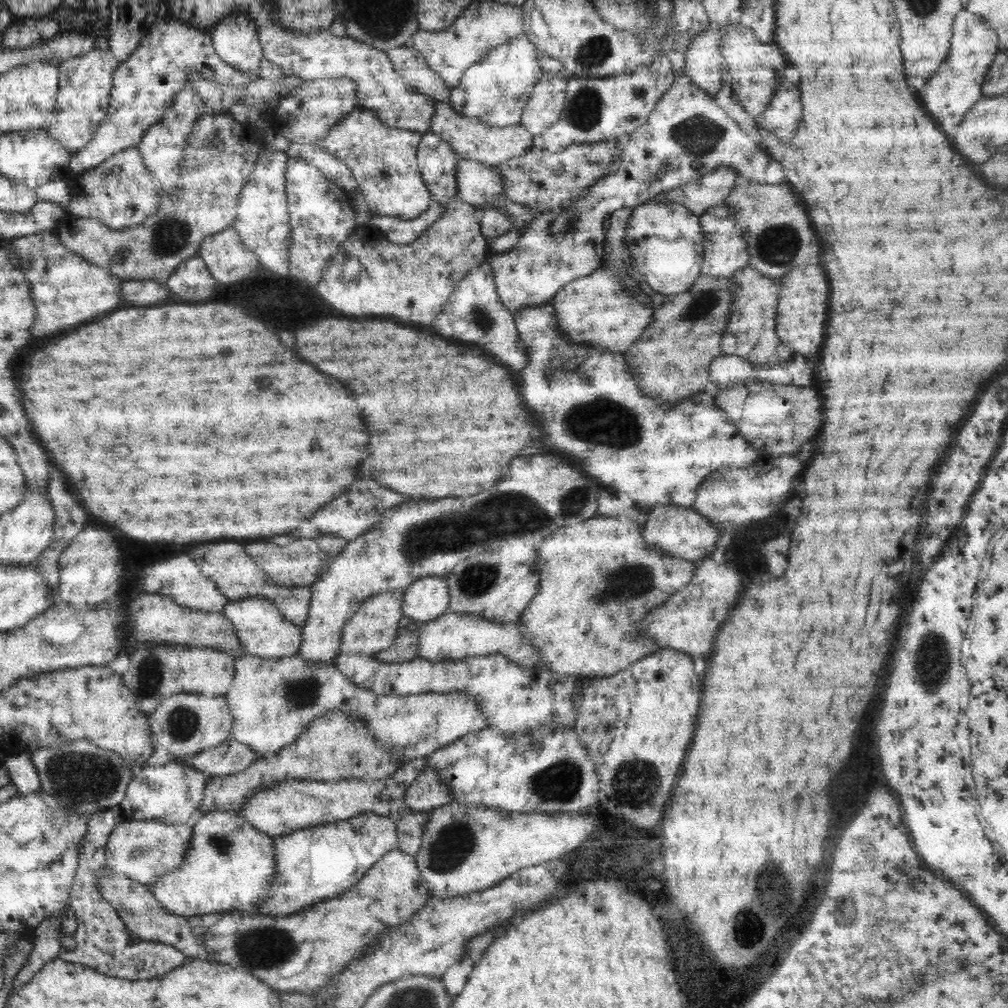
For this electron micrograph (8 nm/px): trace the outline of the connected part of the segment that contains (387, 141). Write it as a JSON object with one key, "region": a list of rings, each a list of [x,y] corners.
{"region":[[[357,107],[336,122],[316,145],[348,165],[358,183],[361,201],[372,214],[413,219],[426,212],[432,201],[418,170],[417,150],[422,136],[418,131],[391,129],[372,111]]]}

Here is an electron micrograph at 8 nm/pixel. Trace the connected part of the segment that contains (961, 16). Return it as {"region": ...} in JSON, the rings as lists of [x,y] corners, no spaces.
{"region":[[[966,8],[956,15],[948,56],[938,74],[934,74],[934,78],[930,78],[930,82],[920,92],[924,110],[948,136],[958,130],[958,122],[962,122],[970,106],[983,97],[982,85],[992,60],[999,52],[998,46],[997,32],[986,19],[972,14]]]}

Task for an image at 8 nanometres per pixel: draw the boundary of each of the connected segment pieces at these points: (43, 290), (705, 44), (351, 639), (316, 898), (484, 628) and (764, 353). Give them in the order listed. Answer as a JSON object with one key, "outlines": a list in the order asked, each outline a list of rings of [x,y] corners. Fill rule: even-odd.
{"outlines":[[[[55,231],[12,239],[11,243],[15,254],[24,261],[21,270],[28,279],[30,297],[36,305],[36,322],[30,330],[34,336],[50,336],[58,330],[68,330],[90,318],[96,318],[98,314],[110,312],[120,304],[123,280],[68,251]]],[[[710,26],[708,32],[698,33],[692,39],[685,54],[684,74],[712,97],[719,93],[722,74],[726,74],[726,63],[720,53],[724,32],[726,26]]],[[[405,589],[380,592],[369,596],[352,618],[344,624],[342,630],[342,642],[340,642],[340,654],[354,653],[360,655],[375,655],[381,650],[390,648],[398,636],[398,626],[402,620],[402,600],[404,600]]],[[[364,812],[346,820],[294,830],[274,844],[276,874],[260,904],[264,915],[278,917],[304,912],[308,908],[346,892],[384,856],[398,849],[397,821],[375,812]]],[[[448,610],[440,618],[423,623],[418,636],[418,657],[432,662],[457,661],[469,656],[501,654],[508,660],[530,669],[542,669],[540,655],[524,637],[520,622],[494,623],[476,613],[458,614]]],[[[744,266],[732,276],[737,284],[736,298],[729,311],[729,320],[722,334],[722,353],[734,355],[760,367],[774,365],[780,360],[788,360],[792,350],[784,350],[780,337],[776,334],[778,306],[778,286],[774,286],[768,276],[760,274],[751,266]]]]}

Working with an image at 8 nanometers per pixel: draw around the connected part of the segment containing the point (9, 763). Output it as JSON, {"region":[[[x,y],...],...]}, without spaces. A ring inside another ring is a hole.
{"region":[[[26,750],[3,759],[3,766],[8,770],[11,782],[15,784],[20,794],[30,794],[41,789],[40,776]]]}

